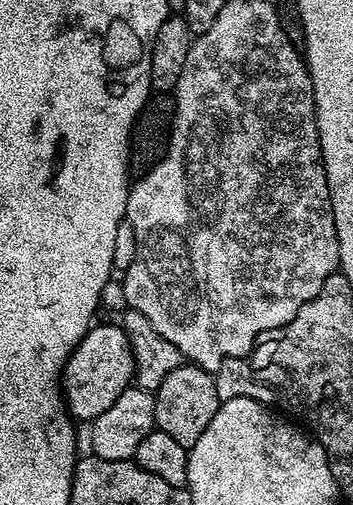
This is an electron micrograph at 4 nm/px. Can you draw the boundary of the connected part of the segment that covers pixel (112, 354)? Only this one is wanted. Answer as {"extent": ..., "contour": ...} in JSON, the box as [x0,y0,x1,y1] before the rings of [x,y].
{"extent":[62,324,136,422],"contour":[[[93,324],[88,333],[78,343],[78,347],[68,356],[68,363],[62,374],[64,404],[77,422],[95,421],[106,407],[114,404],[114,399],[122,395],[124,389],[133,384],[136,375],[136,360],[130,347],[130,339],[119,324]]]}

